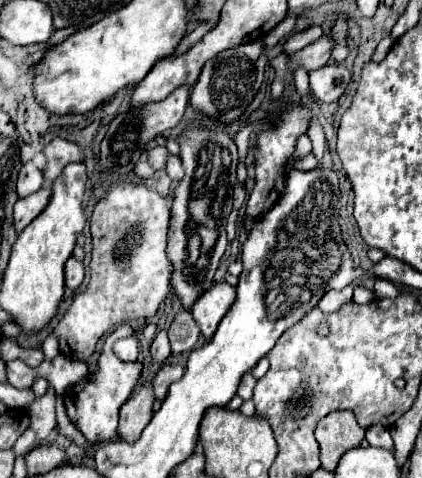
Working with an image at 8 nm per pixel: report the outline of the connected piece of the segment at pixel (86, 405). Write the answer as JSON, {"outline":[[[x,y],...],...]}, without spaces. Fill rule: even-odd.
{"outline":[[[128,324],[118,326],[104,342],[102,346],[102,354],[96,362],[96,372],[82,378],[78,384],[70,386],[68,392],[64,394],[64,404],[66,404],[66,412],[70,422],[86,436],[86,440],[90,444],[98,444],[98,442],[106,442],[110,438],[116,436],[116,428],[118,428],[118,412],[122,408],[122,404],[130,398],[132,390],[134,390],[142,372],[142,365],[138,361],[126,363],[116,358],[116,354],[112,352],[112,344],[118,338],[126,338],[132,336],[134,330]]]}

